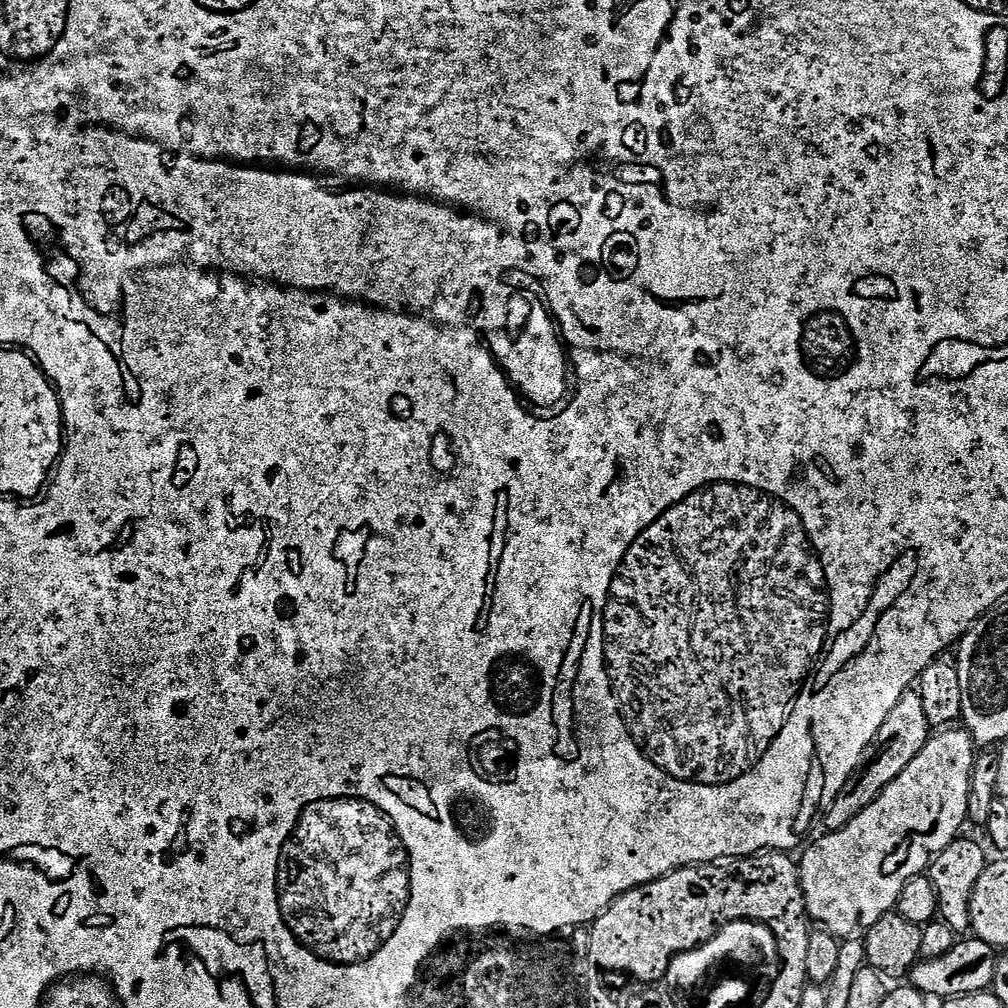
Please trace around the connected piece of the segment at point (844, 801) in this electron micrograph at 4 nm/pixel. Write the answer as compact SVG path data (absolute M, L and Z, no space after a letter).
M910 690L900 699L898 706L890 712L890 718L882 726L878 737L878 747L875 749L876 757L872 761L870 761L871 759L867 761L868 769L866 769L866 764L863 771L855 777L857 780L851 781L852 788L846 789L833 804L831 801L827 805L822 816L822 824L825 824L825 829L828 832L842 830L853 818L862 814L864 808L870 807L884 793L886 786L890 786L890 782L894 782L898 778L898 774L902 774L902 770L906 770L906 766L910 766L910 762L914 762L916 755L926 746L929 735L928 719L926 710L922 706L920 693Z

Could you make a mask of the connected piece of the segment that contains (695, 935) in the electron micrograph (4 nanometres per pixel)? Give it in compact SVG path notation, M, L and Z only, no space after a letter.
M769 850L751 858L737 859L727 866L717 862L680 868L661 880L620 896L591 925L592 938L588 946L597 957L597 964L626 968L624 976L636 982L642 978L654 978L658 982L660 954L672 948L691 954L707 940L715 941L722 928L736 921L762 918L758 910L778 910L778 898L782 898L784 914L792 914L792 910L798 910L796 914L808 914L800 885L800 869L792 858L787 852Z

